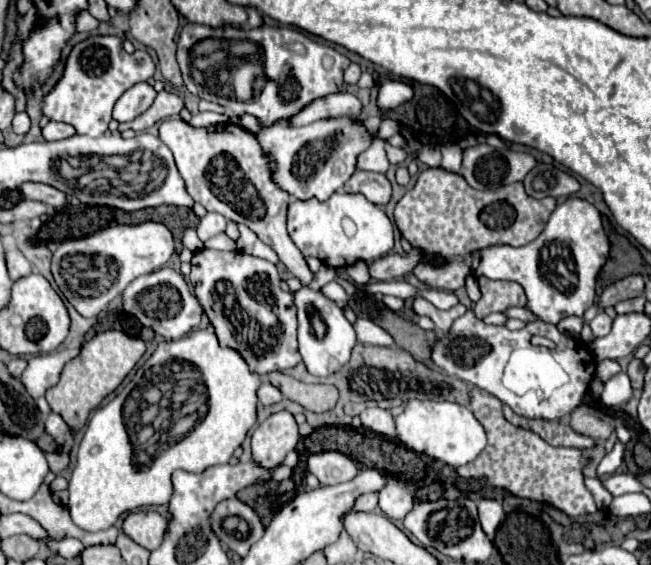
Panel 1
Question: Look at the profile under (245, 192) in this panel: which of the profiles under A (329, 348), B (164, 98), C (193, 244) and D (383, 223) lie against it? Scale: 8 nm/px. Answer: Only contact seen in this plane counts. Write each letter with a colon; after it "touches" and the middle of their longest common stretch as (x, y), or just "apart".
A: touches (310, 281)
B: touches (163, 119)
C: apart
D: touches (288, 232)

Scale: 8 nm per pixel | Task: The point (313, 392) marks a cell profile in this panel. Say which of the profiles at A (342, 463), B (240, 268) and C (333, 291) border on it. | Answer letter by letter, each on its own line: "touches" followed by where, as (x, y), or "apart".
A: apart
B: touches (273, 371)
C: apart

